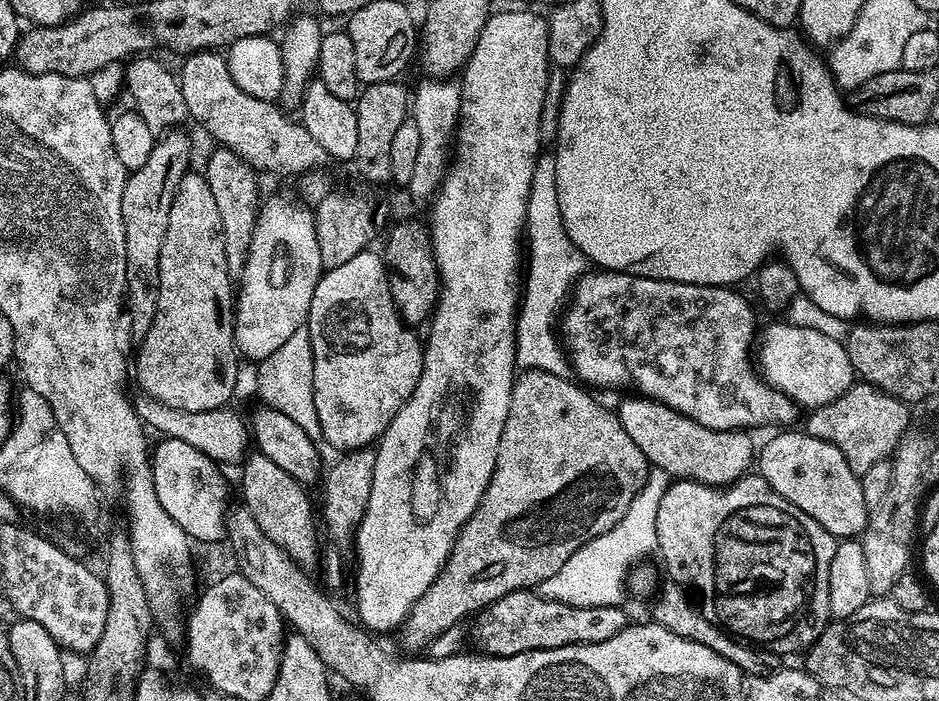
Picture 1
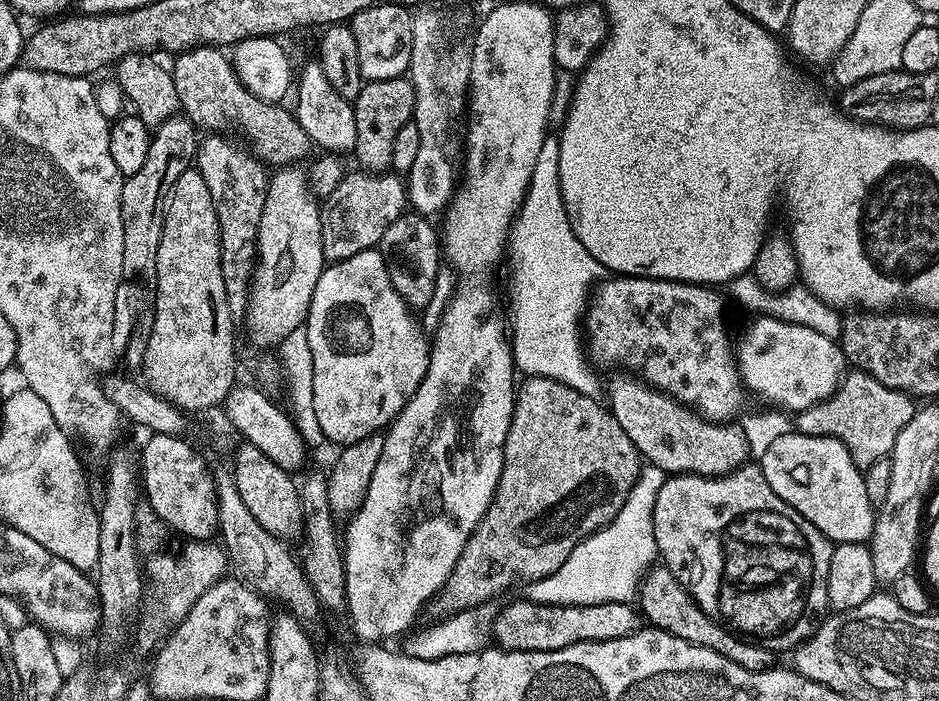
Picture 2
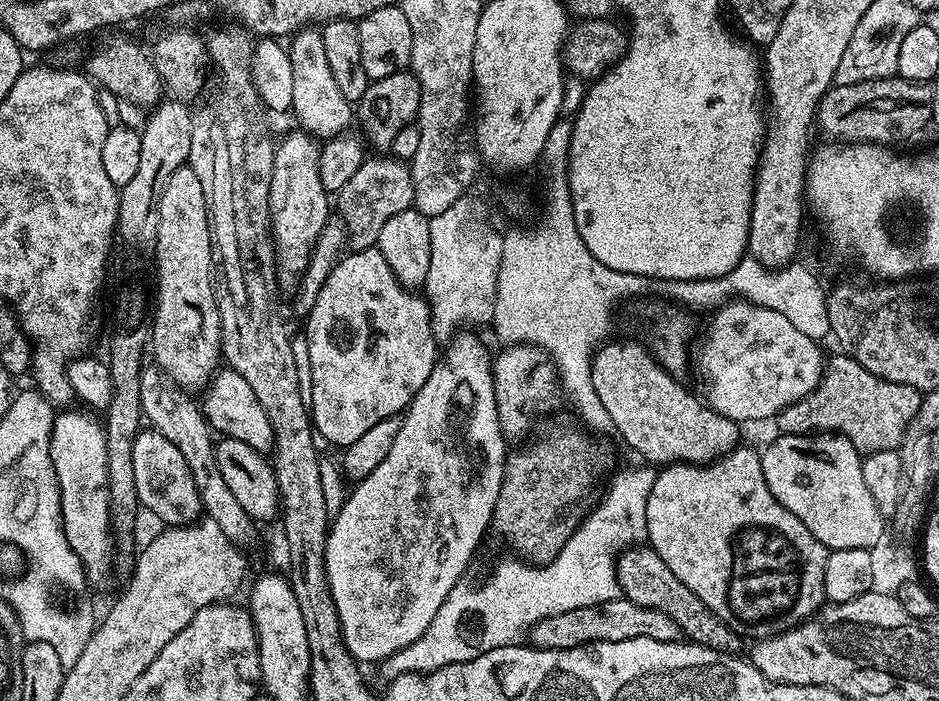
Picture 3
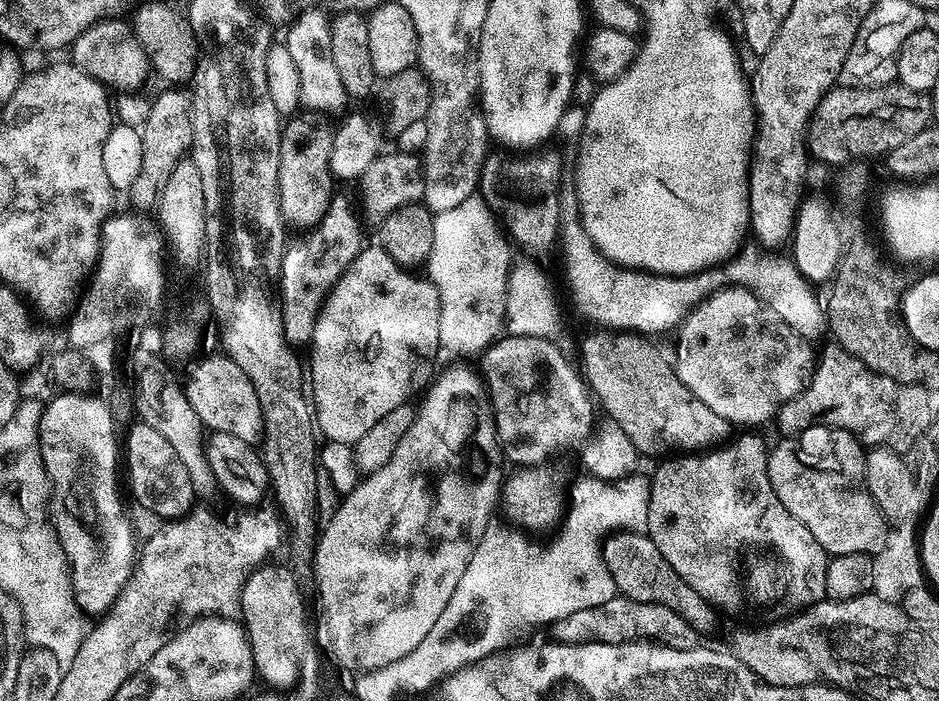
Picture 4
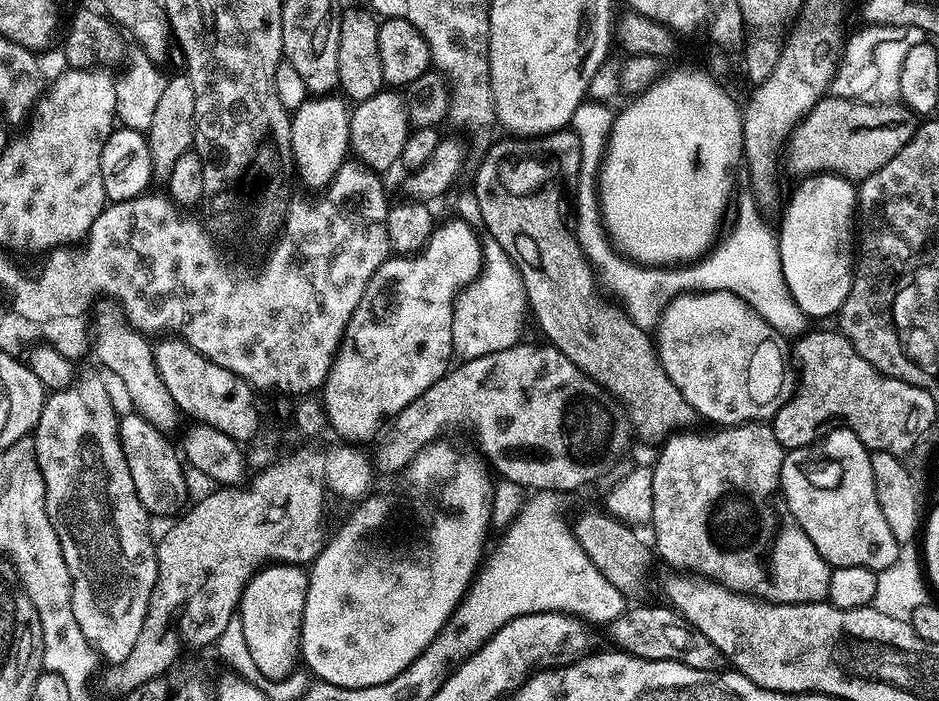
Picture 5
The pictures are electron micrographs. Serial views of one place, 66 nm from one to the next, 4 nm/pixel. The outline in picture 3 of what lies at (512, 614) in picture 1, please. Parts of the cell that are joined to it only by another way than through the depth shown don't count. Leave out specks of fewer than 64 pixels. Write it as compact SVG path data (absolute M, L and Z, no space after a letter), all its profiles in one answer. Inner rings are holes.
M626 599L602 602L598 606L582 606L582 610L566 610L566 614L554 614L550 618L542 618L530 629L531 647L549 648L550 650L566 650L577 648L583 644L594 642L626 642L630 638L654 638L658 642L677 642L682 633L678 622L670 618L670 614L662 614L662 610L650 610L646 606L638 606Z

